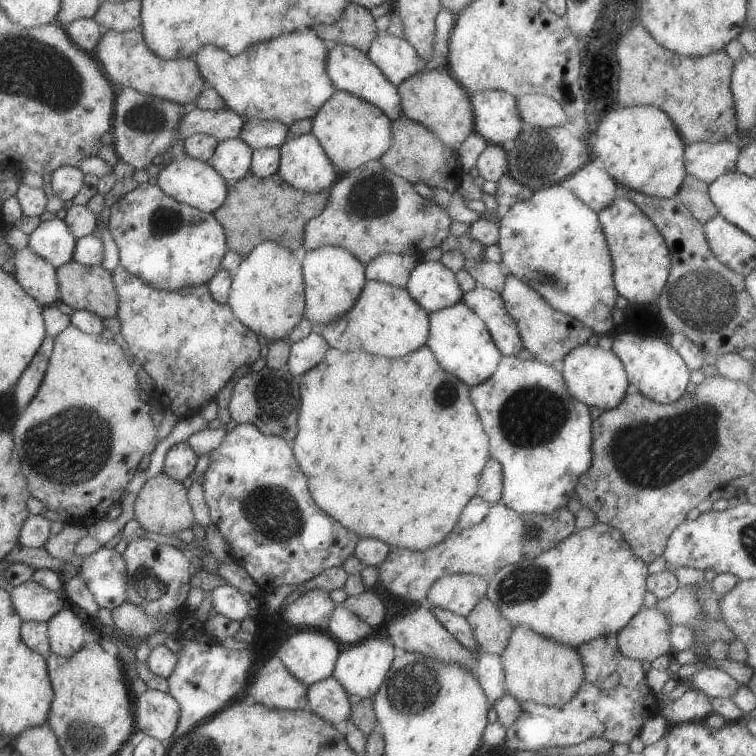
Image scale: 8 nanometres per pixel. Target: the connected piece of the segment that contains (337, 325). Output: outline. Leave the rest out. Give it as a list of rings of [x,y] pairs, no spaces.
[[[367,279],[356,304],[338,320],[327,325],[314,325],[314,332],[322,335],[330,347],[344,351],[366,351],[379,357],[402,358],[427,344],[429,337],[429,312],[424,310],[409,293],[409,290]]]

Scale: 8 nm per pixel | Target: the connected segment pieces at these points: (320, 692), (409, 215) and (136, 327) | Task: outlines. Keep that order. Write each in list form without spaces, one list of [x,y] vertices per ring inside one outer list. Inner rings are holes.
[[[328,677],[308,687],[308,709],[336,726],[351,718],[350,695],[334,677]]]
[[[368,166],[350,171],[329,188],[326,206],[319,215],[305,224],[303,245],[308,251],[315,251],[326,245],[342,247],[351,252],[364,266],[375,256],[396,253],[412,255],[421,259],[426,250],[440,246],[450,235],[452,219],[448,211],[431,199],[423,198],[408,179],[402,178],[387,168],[368,170]]]
[[[122,265],[117,266],[112,273],[113,281],[116,285],[116,290],[119,296],[119,311],[117,317],[121,322],[121,334],[125,338],[129,348],[128,352],[132,358],[136,358],[142,362],[142,368],[152,377],[153,383],[156,384],[154,390],[158,390],[158,404],[162,406],[164,410],[171,410],[179,419],[193,417],[198,415],[201,408],[208,402],[215,401],[217,394],[228,384],[228,381],[234,372],[244,366],[244,364],[254,364],[256,360],[260,357],[260,344],[258,343],[258,337],[255,332],[252,332],[247,326],[244,326],[236,315],[233,313],[230,305],[226,303],[225,305],[216,302],[212,298],[209,286],[207,284],[191,286],[188,288],[175,290],[175,291],[165,291],[155,289],[152,285],[145,283],[141,278],[136,275],[130,274]]]

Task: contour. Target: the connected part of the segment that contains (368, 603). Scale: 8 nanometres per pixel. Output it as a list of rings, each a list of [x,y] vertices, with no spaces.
[[[365,590],[358,596],[347,597],[342,606],[345,606],[358,618],[364,620],[375,631],[378,626],[382,626],[382,622],[386,618],[386,606],[384,606],[380,597],[372,591]]]

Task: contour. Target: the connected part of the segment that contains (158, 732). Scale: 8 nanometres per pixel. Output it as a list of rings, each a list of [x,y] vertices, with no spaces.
[[[148,689],[141,695],[135,695],[134,712],[139,735],[166,741],[176,730],[180,705],[169,692]]]

